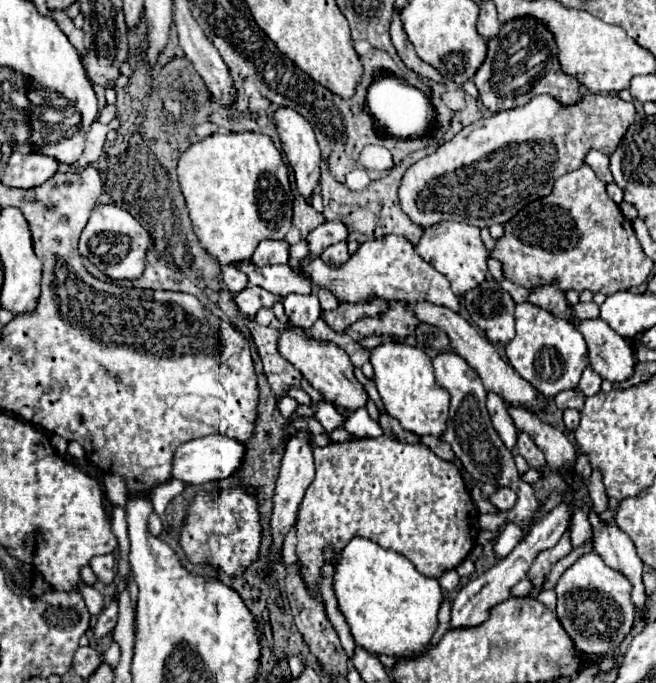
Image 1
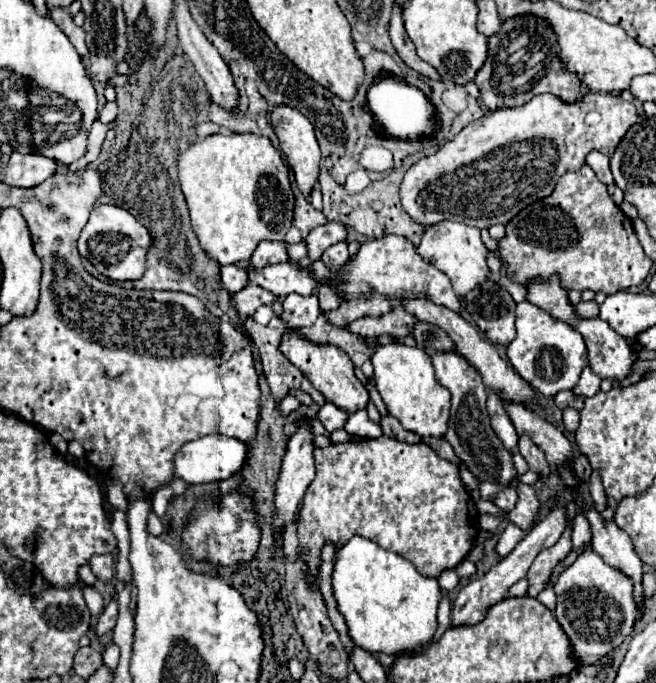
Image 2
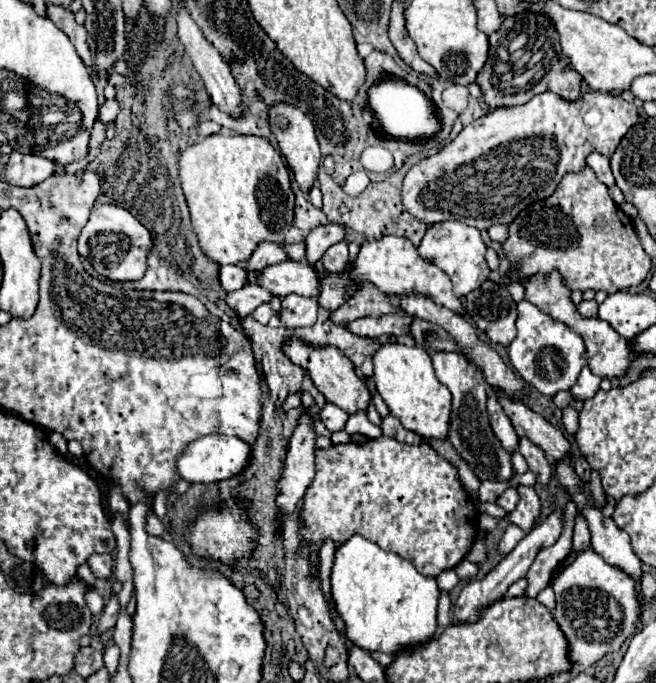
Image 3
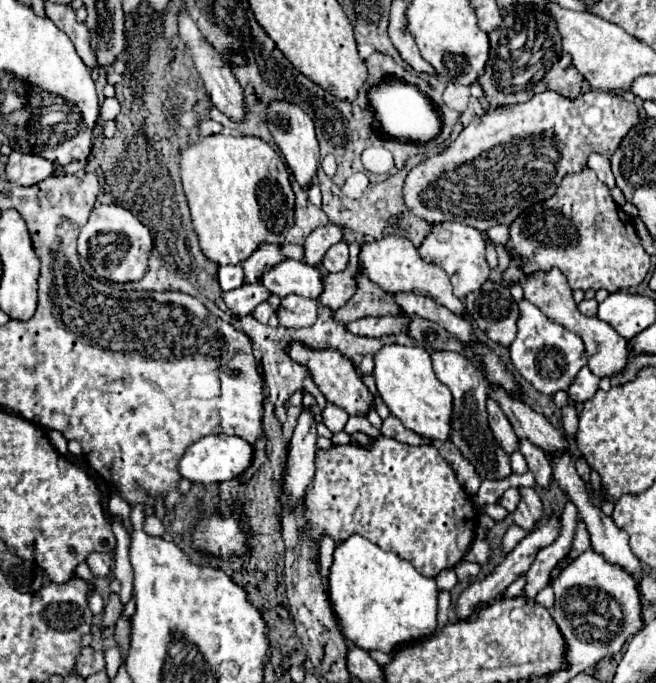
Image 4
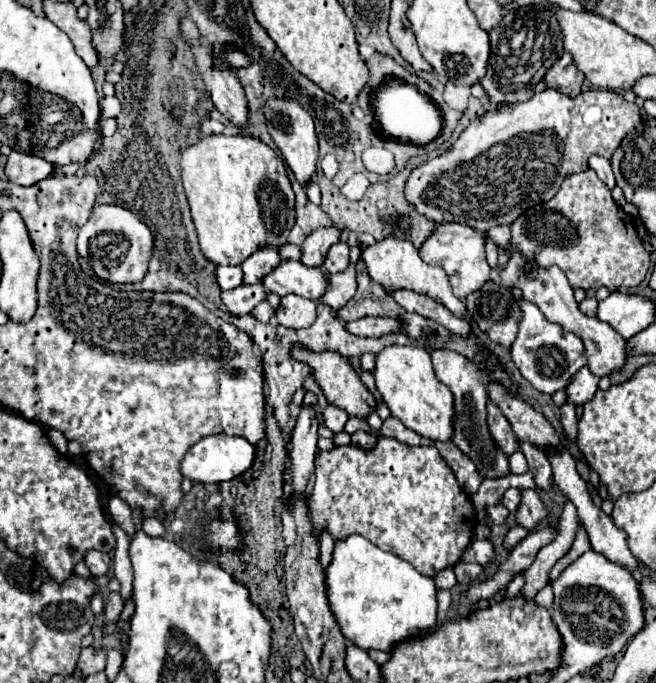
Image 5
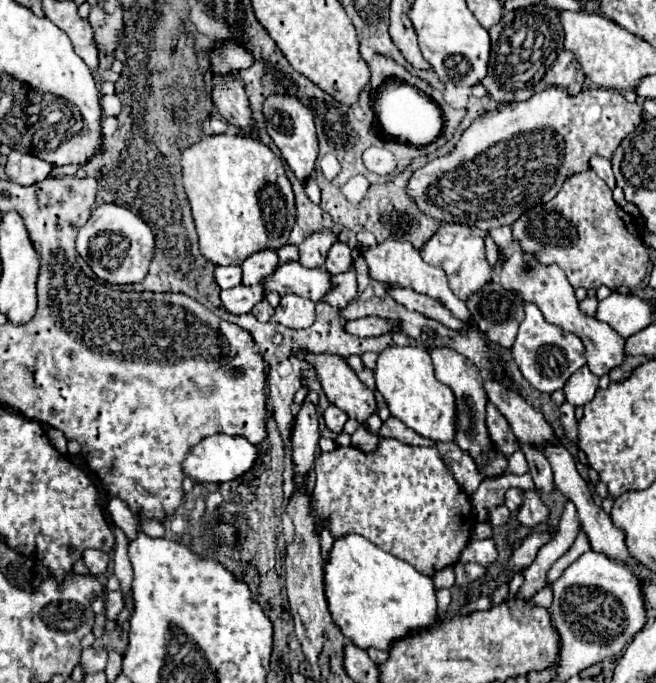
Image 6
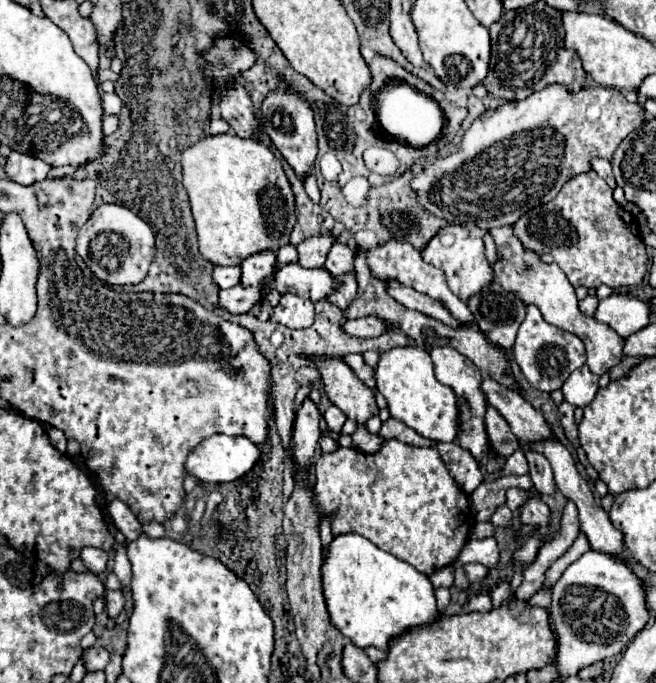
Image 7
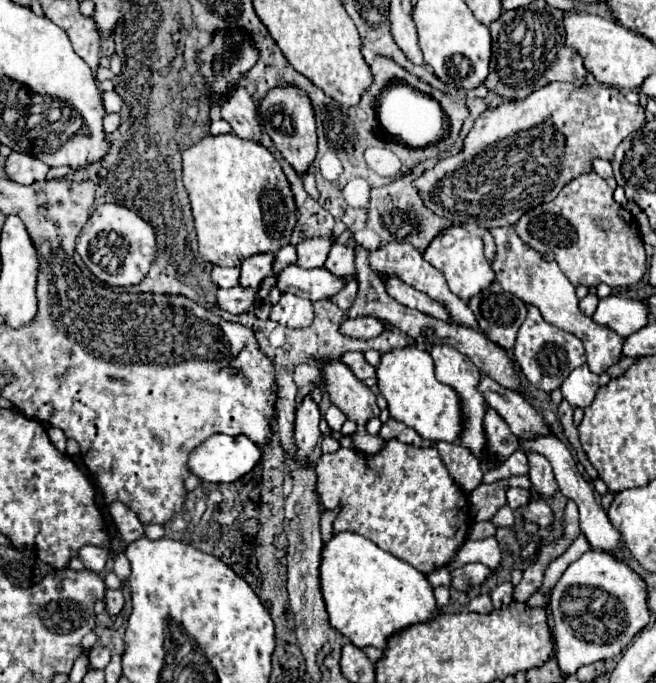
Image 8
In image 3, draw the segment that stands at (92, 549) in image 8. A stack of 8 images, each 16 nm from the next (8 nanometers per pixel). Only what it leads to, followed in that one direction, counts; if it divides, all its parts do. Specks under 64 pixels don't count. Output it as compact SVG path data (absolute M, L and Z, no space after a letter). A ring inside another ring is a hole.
M96 554L96 556L90 556L88 566L92 568L94 576L96 578L102 578L102 580L110 580L112 574L114 574L114 558L112 558L112 554Z

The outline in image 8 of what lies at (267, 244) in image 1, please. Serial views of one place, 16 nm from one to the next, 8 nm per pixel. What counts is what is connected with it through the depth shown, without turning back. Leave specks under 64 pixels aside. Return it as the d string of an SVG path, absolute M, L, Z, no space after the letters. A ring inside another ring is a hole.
M262 252L256 256L250 256L248 260L242 262L242 274L240 274L240 286L260 286L266 276L272 274L272 264L274 264L274 254L272 252Z

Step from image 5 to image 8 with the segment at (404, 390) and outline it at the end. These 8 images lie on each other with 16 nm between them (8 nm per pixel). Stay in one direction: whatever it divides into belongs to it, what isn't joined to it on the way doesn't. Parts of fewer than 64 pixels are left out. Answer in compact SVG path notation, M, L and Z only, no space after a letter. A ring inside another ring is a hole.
M414 346L394 348L380 356L380 364L376 368L378 390L388 402L390 416L414 428L422 438L434 442L454 442L462 428L460 404L456 392L438 382L434 376L434 362L426 350L418 350Z

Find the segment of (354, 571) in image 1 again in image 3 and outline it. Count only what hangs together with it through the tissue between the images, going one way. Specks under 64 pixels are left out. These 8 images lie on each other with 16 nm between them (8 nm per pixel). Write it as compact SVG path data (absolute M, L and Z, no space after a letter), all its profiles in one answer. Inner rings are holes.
M352 536L336 548L332 596L336 610L344 618L348 638L368 652L378 650L396 656L398 652L426 644L436 632L436 608L440 600L436 578L422 576L412 562L382 550L362 536Z

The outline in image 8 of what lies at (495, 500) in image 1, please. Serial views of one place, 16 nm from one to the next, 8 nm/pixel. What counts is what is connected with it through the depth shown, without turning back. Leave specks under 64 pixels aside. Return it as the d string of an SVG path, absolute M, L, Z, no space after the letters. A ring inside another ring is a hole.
M510 488L510 490L506 492L506 498L508 498L506 504L508 504L512 510L516 510L516 508L520 508L520 506L524 506L524 504L528 502L530 490L524 490L524 488Z

